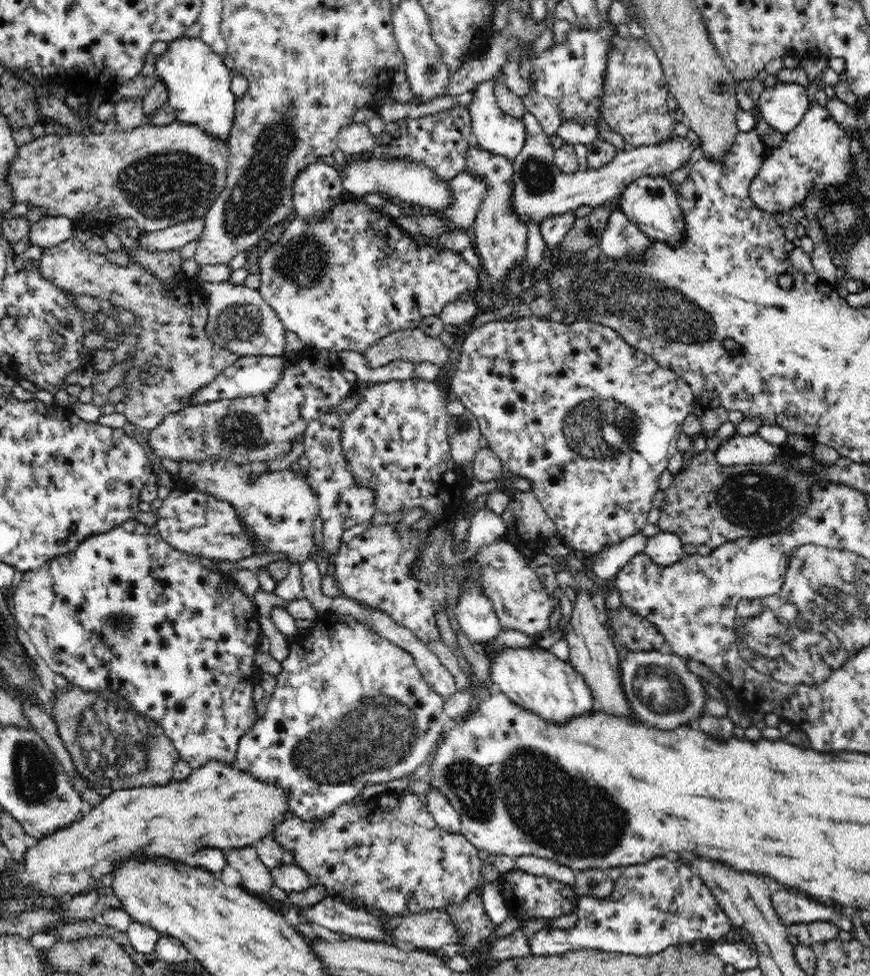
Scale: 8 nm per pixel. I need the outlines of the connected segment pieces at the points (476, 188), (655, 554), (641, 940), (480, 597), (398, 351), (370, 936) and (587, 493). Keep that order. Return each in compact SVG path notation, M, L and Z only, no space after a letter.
M467 171L458 173L454 178L447 180L448 191L452 191L454 202L442 210L434 212L448 220L450 226L460 231L470 231L477 218L484 194L488 190L481 178L469 174Z
M660 531L658 534L648 537L644 551L652 561L662 567L678 562L686 555L680 537L666 531Z
M662 856L651 858L648 862L621 867L620 877L614 882L612 894L608 898L582 896L577 900L576 913L578 920L573 928L554 929L543 927L528 937L531 944L531 955L550 956L588 948L600 948L606 952L622 952L646 956L659 954L669 947L684 945L684 942L723 942L726 934L734 928L728 915L724 913L712 891L704 884L698 874L676 857Z
M473 584L460 594L458 604L454 606L454 616L466 638L475 646L490 642L502 631L493 604Z
M421 329L398 330L380 338L378 342L367 346L362 355L370 367L381 367L393 360L412 361L415 365L420 362L430 362L436 366L443 367L450 359L451 347L446 347L437 337L426 335Z
M325 897L314 905L297 909L310 923L316 922L332 932L346 933L369 941L389 942L383 930L386 919L378 918L362 908L354 908L344 901Z
M535 315L512 321L505 318L490 321L472 330L462 344L447 389L451 396L460 398L460 402L476 415L481 434L488 440L489 448L501 460L504 471L530 481L530 490L556 523L558 534L576 553L586 557L640 533L648 524L648 512L652 508L652 498L659 489L659 478L668 468L675 440L683 432L681 426L684 420L697 406L693 390L679 374L660 366L650 355L630 346L612 329L588 320L576 320L573 324L566 325Z

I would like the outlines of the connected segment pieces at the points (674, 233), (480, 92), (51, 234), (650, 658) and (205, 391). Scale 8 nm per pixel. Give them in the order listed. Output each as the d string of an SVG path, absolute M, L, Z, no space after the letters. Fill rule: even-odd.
M644 176L626 186L615 201L615 207L626 213L629 220L638 226L650 240L658 240L677 245L685 237L684 214L678 205L678 198L672 185L664 177Z
M487 81L478 84L472 92L473 98L468 105L468 110L472 119L472 134L476 137L478 146L496 153L498 156L514 159L520 150L523 150L524 142L527 142L527 130L523 118L505 113L498 106L493 83Z
M44 217L39 222L32 223L32 228L26 241L38 248L56 246L75 236L74 223L66 217Z
M667 650L627 652L625 658L620 658L620 668L629 704L649 728L675 730L678 726L695 725L706 714L706 688L681 656Z
M276 355L239 357L236 362L227 366L208 386L196 390L186 405L200 405L200 402L216 401L216 398L240 398L265 395L271 391L281 379L285 359Z

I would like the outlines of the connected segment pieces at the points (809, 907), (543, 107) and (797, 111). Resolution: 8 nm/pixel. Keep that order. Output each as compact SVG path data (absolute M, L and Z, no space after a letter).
M788 888L771 893L771 901L775 916L782 925L788 928L791 924L828 921L840 926L840 930L852 931L849 913L839 912L830 906L818 903L808 896Z
M529 83L529 91L522 97L526 110L530 111L540 125L543 131L548 135L556 135L556 130L560 128L563 118L559 115L556 107L550 104L550 101L537 92Z
M776 83L759 96L758 106L763 118L771 127L789 133L810 106L808 89L799 83Z

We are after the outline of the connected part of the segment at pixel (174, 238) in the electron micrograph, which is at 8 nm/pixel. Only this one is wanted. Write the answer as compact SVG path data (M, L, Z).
M205 217L196 218L154 233L141 232L138 236L140 248L158 253L165 250L180 249L185 244L198 241L205 228Z

